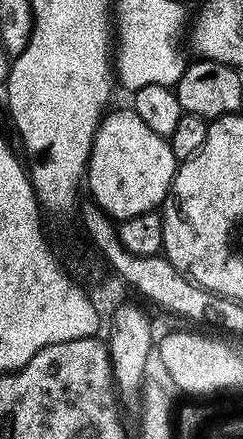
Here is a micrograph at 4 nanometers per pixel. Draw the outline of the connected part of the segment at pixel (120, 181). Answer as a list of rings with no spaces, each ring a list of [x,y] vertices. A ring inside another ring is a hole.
[[[126,108],[126,110],[112,112],[104,115],[95,133],[90,160],[87,163],[85,182],[86,185],[89,184],[94,205],[101,207],[114,221],[120,222],[152,212],[166,201],[172,180],[178,170],[178,162],[173,156],[170,141],[153,131],[133,109]]]

